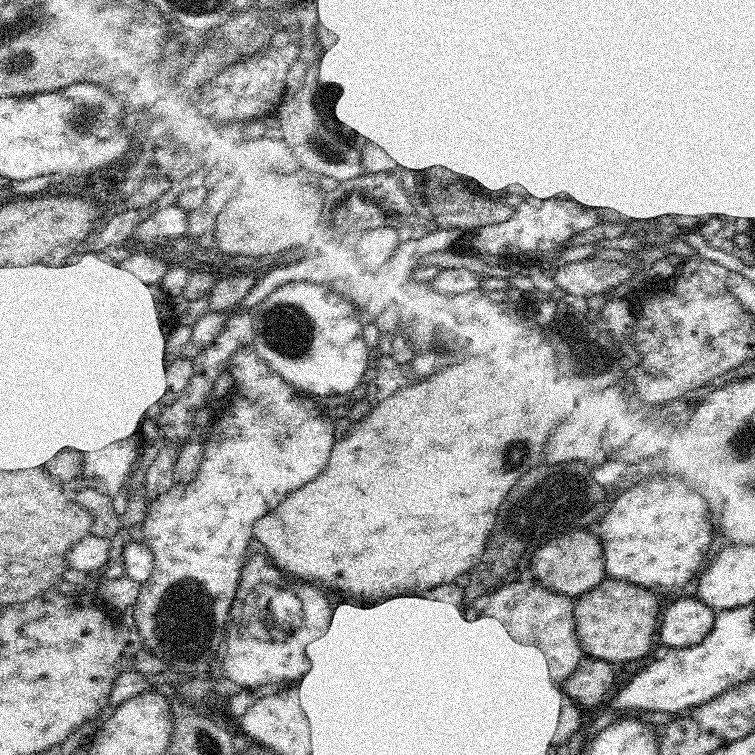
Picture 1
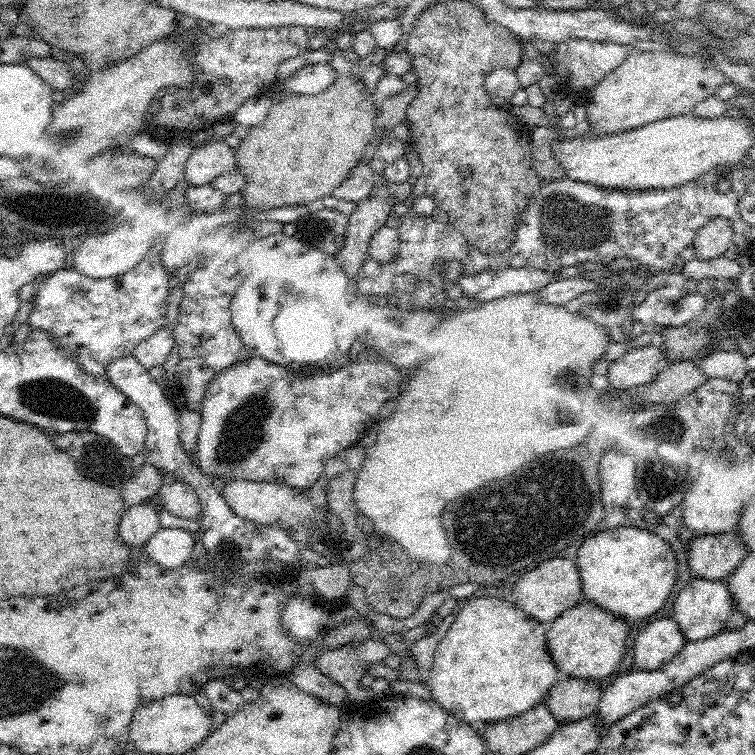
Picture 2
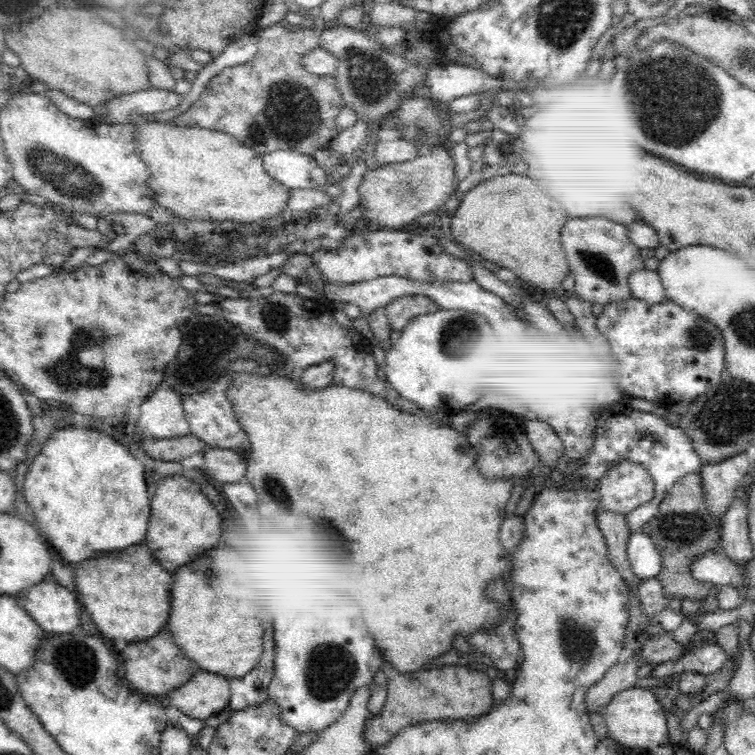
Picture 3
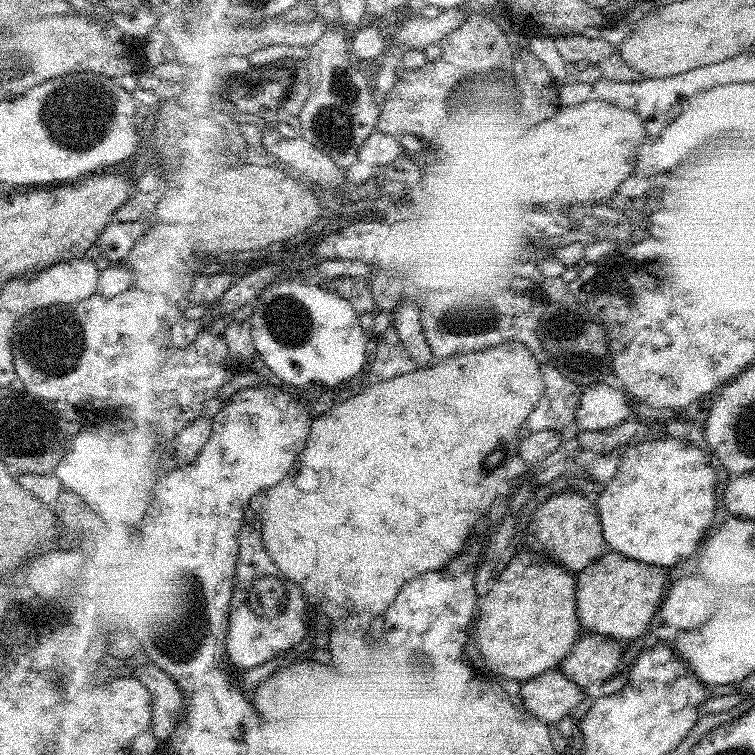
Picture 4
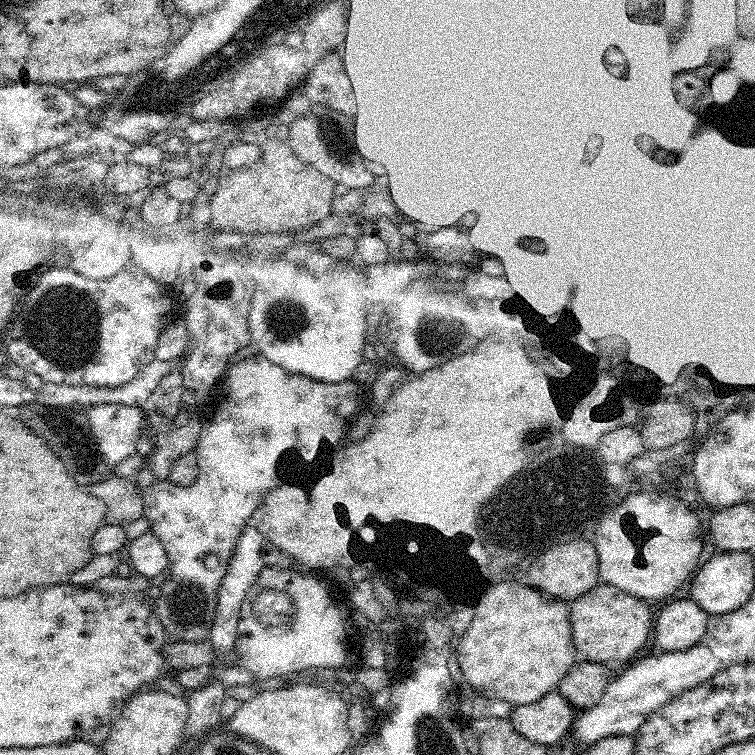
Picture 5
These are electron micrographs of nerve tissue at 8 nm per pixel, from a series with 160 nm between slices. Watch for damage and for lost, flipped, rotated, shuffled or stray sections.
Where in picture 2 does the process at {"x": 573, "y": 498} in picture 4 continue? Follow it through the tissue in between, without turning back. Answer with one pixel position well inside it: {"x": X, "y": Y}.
{"x": 547, "y": 591}

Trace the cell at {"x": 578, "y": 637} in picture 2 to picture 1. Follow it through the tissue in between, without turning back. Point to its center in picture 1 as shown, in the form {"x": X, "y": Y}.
{"x": 616, "y": 622}

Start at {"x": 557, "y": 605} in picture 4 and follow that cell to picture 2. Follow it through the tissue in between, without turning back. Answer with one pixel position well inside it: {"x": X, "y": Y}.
{"x": 493, "y": 663}

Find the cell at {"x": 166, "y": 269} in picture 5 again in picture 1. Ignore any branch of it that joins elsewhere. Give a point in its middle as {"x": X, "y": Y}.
{"x": 140, "y": 270}

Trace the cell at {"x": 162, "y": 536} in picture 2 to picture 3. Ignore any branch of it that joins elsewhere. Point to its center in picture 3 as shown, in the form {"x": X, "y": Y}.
{"x": 646, "y": 562}

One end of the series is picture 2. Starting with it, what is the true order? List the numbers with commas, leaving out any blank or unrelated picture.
2, 5, 1, 4, 3

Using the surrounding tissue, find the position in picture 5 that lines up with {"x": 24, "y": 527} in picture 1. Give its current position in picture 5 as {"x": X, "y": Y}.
{"x": 27, "y": 522}

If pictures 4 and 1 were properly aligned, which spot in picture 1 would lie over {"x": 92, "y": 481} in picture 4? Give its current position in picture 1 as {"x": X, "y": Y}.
{"x": 102, "y": 478}

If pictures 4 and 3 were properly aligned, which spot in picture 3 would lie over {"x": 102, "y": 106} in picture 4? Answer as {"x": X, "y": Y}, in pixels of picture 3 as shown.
{"x": 650, "y": 96}

